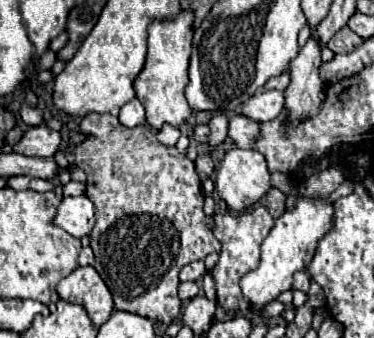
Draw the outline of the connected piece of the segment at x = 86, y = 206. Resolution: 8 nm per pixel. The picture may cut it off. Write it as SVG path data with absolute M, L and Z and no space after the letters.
M86 195L80 197L64 197L58 213L54 217L54 225L68 231L72 237L80 239L90 233L94 225L94 205Z

